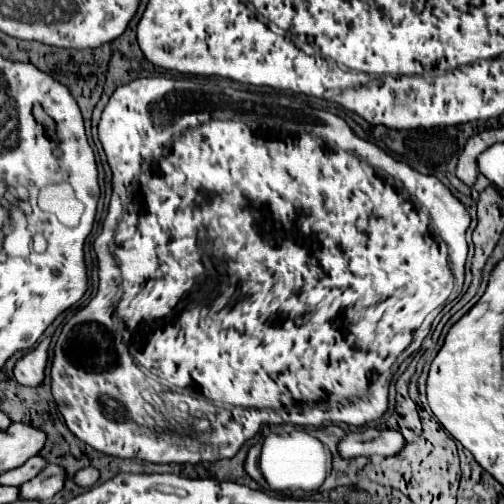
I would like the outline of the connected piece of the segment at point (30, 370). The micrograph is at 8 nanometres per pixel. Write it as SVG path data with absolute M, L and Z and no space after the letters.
M42 340L34 350L24 354L14 366L14 378L22 386L40 386L44 382L44 370L48 362L48 344L50 340Z

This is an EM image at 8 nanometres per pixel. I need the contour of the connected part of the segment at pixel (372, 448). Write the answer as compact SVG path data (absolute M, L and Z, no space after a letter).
M366 428L362 432L346 432L338 442L338 452L342 458L356 456L394 456L402 450L404 438L396 430Z

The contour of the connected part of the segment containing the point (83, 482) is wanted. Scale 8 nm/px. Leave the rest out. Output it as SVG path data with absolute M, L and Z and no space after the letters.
M84 468L84 470L78 470L76 476L74 476L74 482L82 488L90 488L94 486L94 482L98 480L98 470L96 468Z

